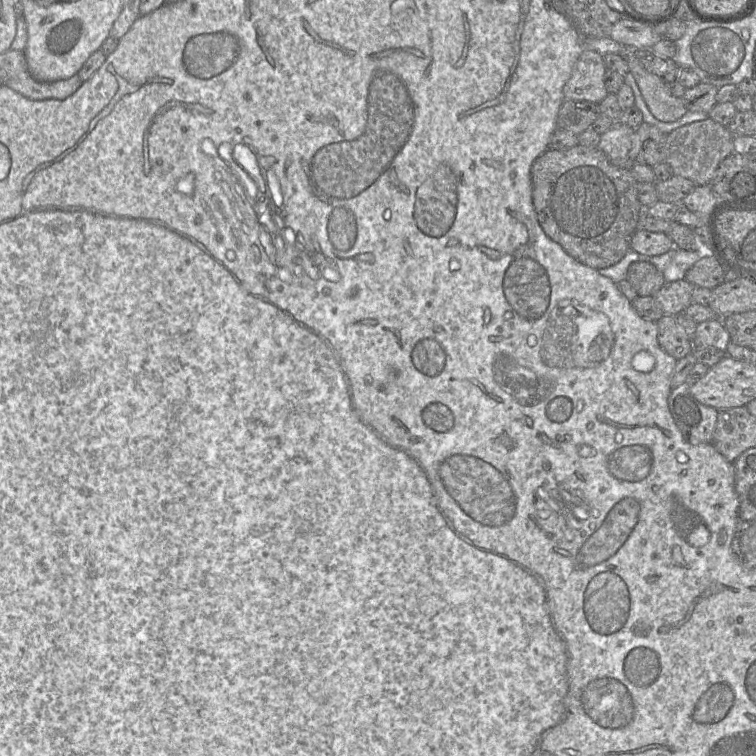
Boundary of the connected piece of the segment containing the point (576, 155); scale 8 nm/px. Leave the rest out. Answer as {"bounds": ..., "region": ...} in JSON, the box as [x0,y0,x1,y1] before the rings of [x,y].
{"bounds":[531,144,649,270],"region":[[[578,144],[572,148],[563,150],[547,149],[532,164],[531,179],[533,207],[542,230],[550,239],[558,243],[567,254],[586,266],[597,270],[617,264],[631,250],[631,240],[635,232],[637,230],[644,230],[641,229],[641,221],[649,215],[646,213],[646,208],[638,200],[639,182],[631,170],[623,169],[612,164],[604,152],[598,147],[585,147]]]}

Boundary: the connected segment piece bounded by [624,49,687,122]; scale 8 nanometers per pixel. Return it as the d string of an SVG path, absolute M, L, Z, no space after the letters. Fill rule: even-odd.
M624 49L624 55L628 62L629 73L637 83L649 111L661 122L679 120L687 112L683 99L672 95L670 83L646 71L633 51Z

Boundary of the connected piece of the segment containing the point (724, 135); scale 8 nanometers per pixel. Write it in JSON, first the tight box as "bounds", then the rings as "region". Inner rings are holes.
{"bounds":[665,118,734,186],"region":[[[710,118],[684,125],[667,135],[665,163],[672,168],[674,175],[689,179],[694,182],[696,186],[710,185],[720,163],[730,154],[734,153],[733,140],[734,136],[727,127]]]}

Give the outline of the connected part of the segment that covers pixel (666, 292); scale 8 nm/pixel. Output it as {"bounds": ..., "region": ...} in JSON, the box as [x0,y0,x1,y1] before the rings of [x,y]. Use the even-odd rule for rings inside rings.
{"bounds":[652,279,695,315],"region":[[[686,279],[665,282],[652,297],[663,315],[678,315],[684,313],[685,309],[693,303],[694,288],[695,286]]]}

